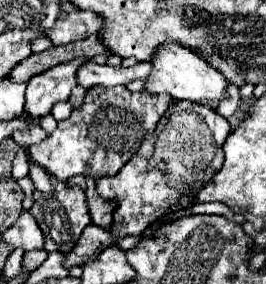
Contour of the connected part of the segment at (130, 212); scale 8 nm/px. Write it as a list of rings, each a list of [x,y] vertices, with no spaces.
[[[173,102],[155,132],[145,136],[139,152],[117,176],[97,180],[97,194],[117,204],[111,228],[117,234],[115,238],[125,234],[141,236],[151,224],[167,218],[169,212],[191,208],[197,202],[197,192],[213,180],[215,168],[219,170],[223,166],[223,142],[229,132],[229,122],[211,106]]]

